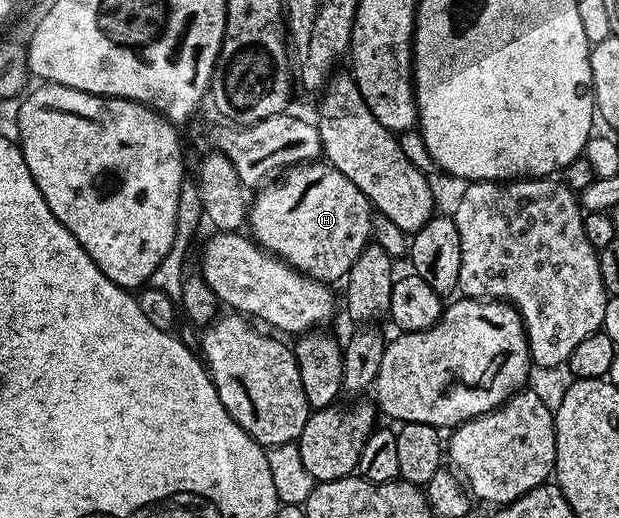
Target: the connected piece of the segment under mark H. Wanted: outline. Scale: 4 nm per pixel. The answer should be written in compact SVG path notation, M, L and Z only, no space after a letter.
M327 163L292 165L281 177L282 181L267 180L253 194L248 214L253 240L313 281L341 282L360 251L371 244L374 213L369 199Z

